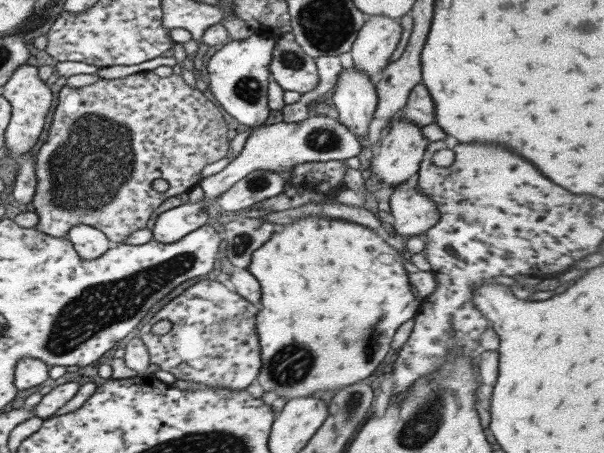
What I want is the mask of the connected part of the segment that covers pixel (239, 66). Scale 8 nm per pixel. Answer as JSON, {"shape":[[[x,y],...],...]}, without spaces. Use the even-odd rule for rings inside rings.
{"shape":[[[252,34],[246,39],[231,40],[216,51],[209,60],[207,70],[209,88],[216,101],[242,125],[258,128],[268,119],[268,83],[270,62],[276,45],[274,38],[263,38]]]}

